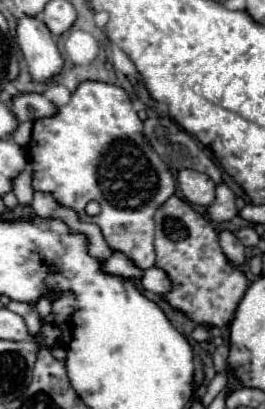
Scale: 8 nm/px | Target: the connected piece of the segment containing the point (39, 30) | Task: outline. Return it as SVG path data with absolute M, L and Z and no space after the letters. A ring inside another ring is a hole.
M20 18L16 36L28 70L36 82L50 82L56 74L60 74L64 58L58 50L56 38L40 18Z

